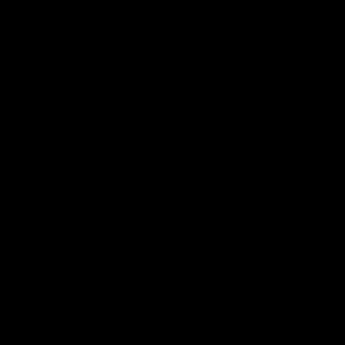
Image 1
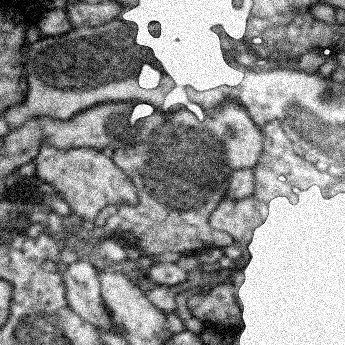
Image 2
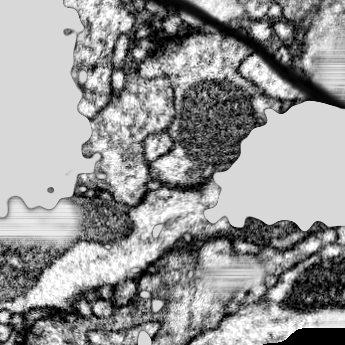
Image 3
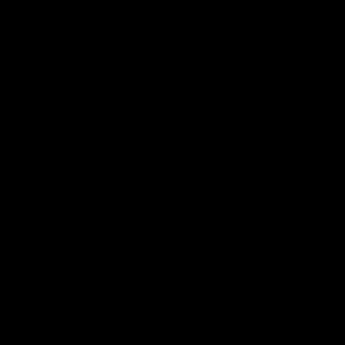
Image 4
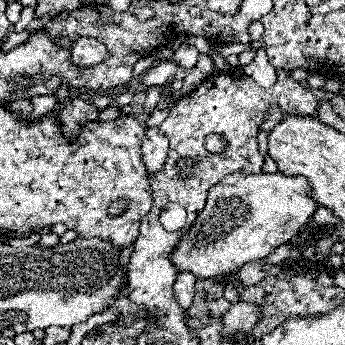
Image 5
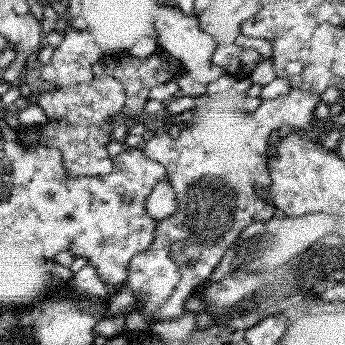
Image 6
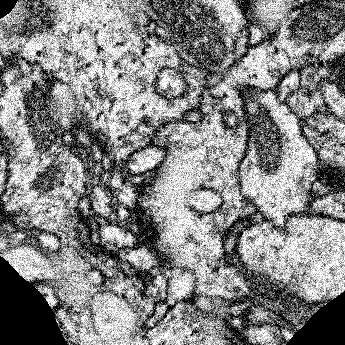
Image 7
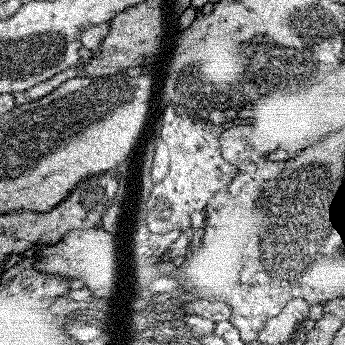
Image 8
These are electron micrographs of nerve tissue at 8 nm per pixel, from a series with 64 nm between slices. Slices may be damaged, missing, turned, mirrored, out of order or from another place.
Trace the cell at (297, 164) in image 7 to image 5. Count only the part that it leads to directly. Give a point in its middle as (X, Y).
(248, 214)

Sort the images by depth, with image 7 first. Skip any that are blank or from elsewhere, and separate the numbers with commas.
7, 5, 6, 2, 3, 8

